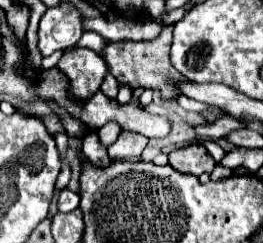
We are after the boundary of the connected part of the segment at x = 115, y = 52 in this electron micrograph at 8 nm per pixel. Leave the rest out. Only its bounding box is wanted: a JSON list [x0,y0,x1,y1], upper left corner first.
[102,25,188,101]

